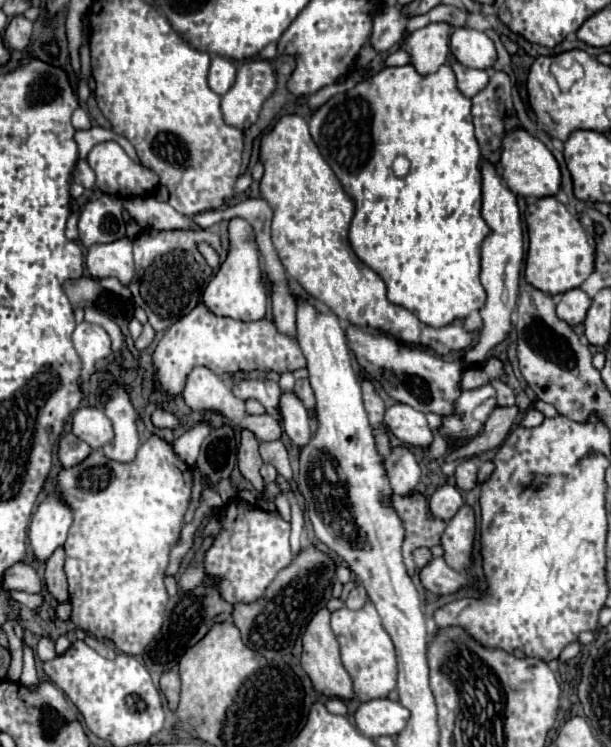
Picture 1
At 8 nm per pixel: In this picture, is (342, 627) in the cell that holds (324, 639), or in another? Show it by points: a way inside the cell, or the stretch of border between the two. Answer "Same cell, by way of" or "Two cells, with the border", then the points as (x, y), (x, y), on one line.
Two cells, with the border (331, 613), (330, 625), (340, 646), (340, 657), (345, 670), (347, 670), (351, 680), (353, 680), (353, 702)

